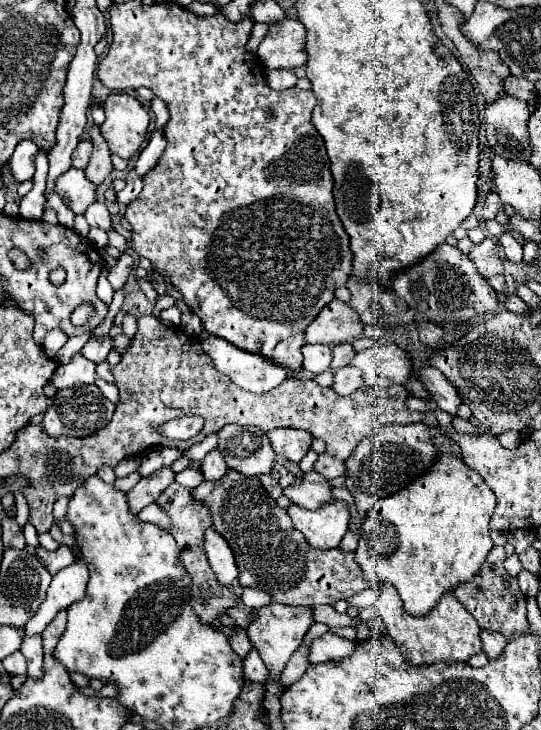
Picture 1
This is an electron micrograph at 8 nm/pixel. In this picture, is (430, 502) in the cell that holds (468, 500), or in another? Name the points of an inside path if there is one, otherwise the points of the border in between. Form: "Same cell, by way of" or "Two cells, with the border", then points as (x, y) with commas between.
Same cell, by way of (469, 504)

